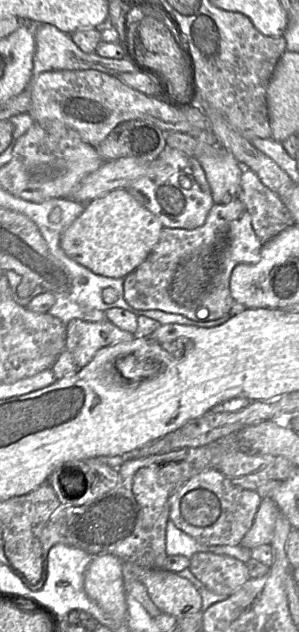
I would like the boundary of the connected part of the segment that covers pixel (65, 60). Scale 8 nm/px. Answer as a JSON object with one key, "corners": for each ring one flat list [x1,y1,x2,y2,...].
{"corners":[[35,24,33,26,35,38,35,53,33,57,33,77,43,72,58,70,97,70,109,75,118,75,124,72,135,71,132,63,126,57,123,59,106,58,96,52,83,52,72,40,71,35,59,30,51,24]]}

